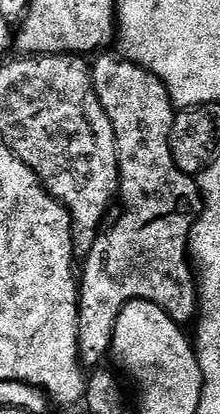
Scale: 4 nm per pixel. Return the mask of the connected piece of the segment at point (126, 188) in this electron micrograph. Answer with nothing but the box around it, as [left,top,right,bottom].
[78,55,202,371]

